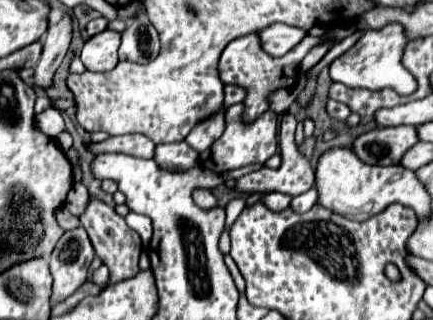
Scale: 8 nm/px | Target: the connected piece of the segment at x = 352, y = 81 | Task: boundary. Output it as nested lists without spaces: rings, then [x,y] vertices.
[[[390,23],[382,27],[380,31],[364,31],[362,37],[354,47],[350,47],[346,53],[342,53],[338,59],[330,65],[330,79],[336,83],[344,83],[346,87],[364,87],[364,89],[384,89],[392,87],[400,95],[408,95],[416,91],[416,81],[410,77],[410,73],[402,67],[402,51],[408,39],[404,37],[404,29],[398,23]]]

